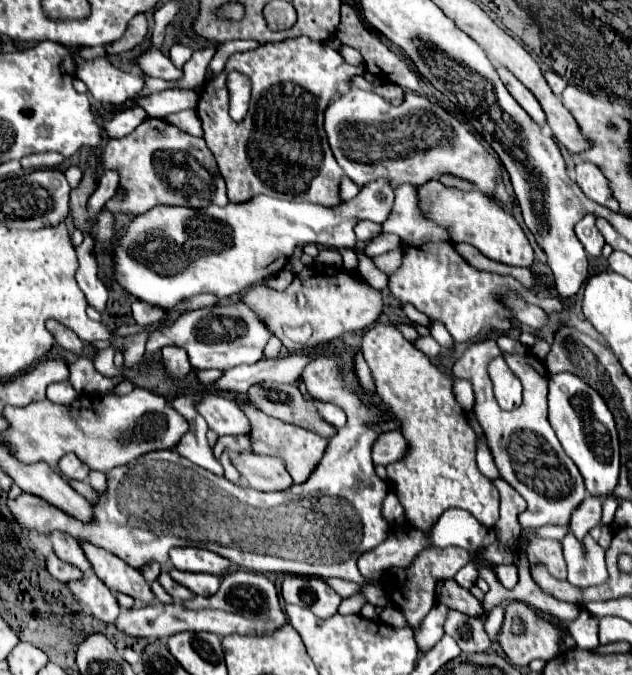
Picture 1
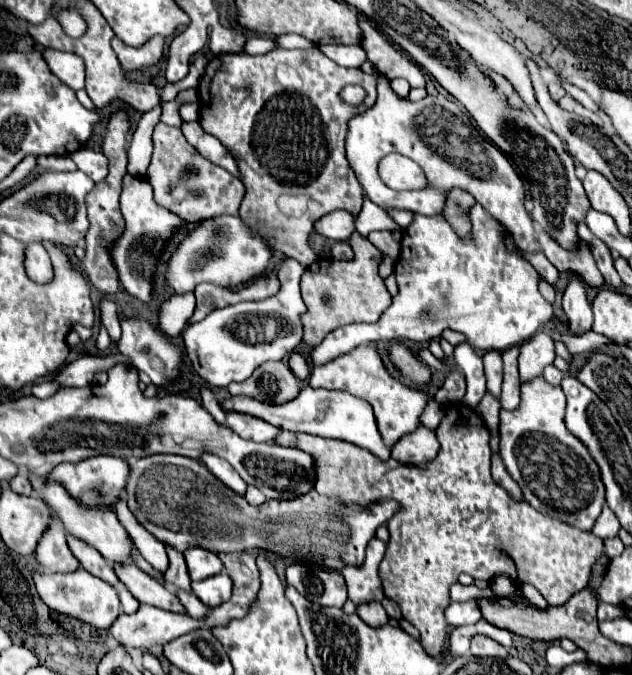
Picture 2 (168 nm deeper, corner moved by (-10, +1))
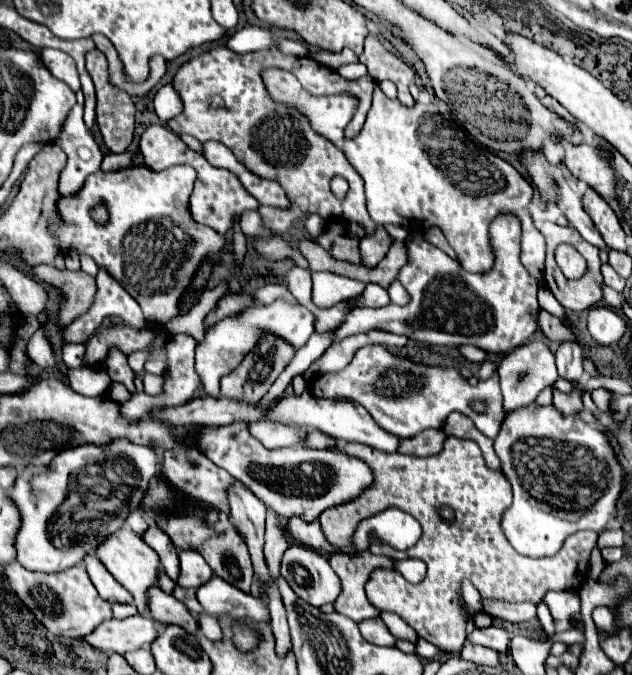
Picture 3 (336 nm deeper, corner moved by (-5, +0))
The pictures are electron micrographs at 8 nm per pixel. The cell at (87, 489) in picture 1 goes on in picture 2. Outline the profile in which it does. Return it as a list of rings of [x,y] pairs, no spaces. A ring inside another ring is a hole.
[[[135,546],[132,550],[132,559],[133,563],[140,567],[140,569],[142,569],[144,572],[151,576],[157,577],[158,579],[160,579],[160,581],[162,581],[164,574],[153,569],[151,565],[141,556],[140,552]]]

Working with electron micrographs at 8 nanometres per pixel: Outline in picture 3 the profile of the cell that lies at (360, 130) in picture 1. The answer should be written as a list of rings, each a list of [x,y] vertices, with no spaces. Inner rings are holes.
[[[375,84],[373,106],[371,106],[371,110],[369,110],[369,114],[367,114],[367,120],[365,120],[363,130],[361,130],[355,138],[335,140],[335,146],[345,152],[349,164],[351,164],[351,166],[359,172],[359,176],[363,178],[363,182],[365,182],[365,196],[367,196],[367,210],[369,210],[369,216],[371,216],[379,226],[383,226],[383,224],[399,224],[399,226],[407,228],[409,232],[425,232],[425,230],[431,228],[431,226],[439,226],[439,228],[445,232],[445,236],[447,236],[449,244],[453,246],[453,250],[457,252],[457,260],[461,262],[461,266],[463,266],[467,272],[487,272],[487,270],[493,266],[493,254],[491,254],[491,246],[489,246],[489,224],[491,224],[493,218],[497,218],[497,216],[501,216],[501,214],[513,214],[513,216],[519,216],[519,220],[521,220],[521,230],[523,230],[523,238],[521,238],[521,262],[523,262],[523,266],[529,270],[529,274],[531,274],[533,278],[537,278],[537,280],[543,278],[543,270],[545,270],[545,238],[543,238],[543,234],[533,226],[533,220],[531,220],[529,210],[527,210],[527,206],[529,206],[529,202],[531,202],[531,196],[533,196],[533,186],[531,186],[509,162],[505,162],[503,158],[499,158],[497,154],[493,154],[491,150],[487,150],[485,146],[473,142],[473,140],[465,134],[463,126],[457,124],[457,122],[451,118],[451,114],[449,114],[447,110],[443,110],[441,106],[417,102],[415,106],[407,108],[407,106],[399,104],[399,100],[387,98],[387,96],[383,94],[383,90],[379,88],[379,84]]]

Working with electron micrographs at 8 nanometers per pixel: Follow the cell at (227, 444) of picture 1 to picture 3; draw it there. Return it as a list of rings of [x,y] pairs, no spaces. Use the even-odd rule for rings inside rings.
[[[307,430],[307,440],[303,440],[301,446],[307,446],[307,448],[329,448],[331,444],[335,444],[335,440],[325,436],[323,432]]]

